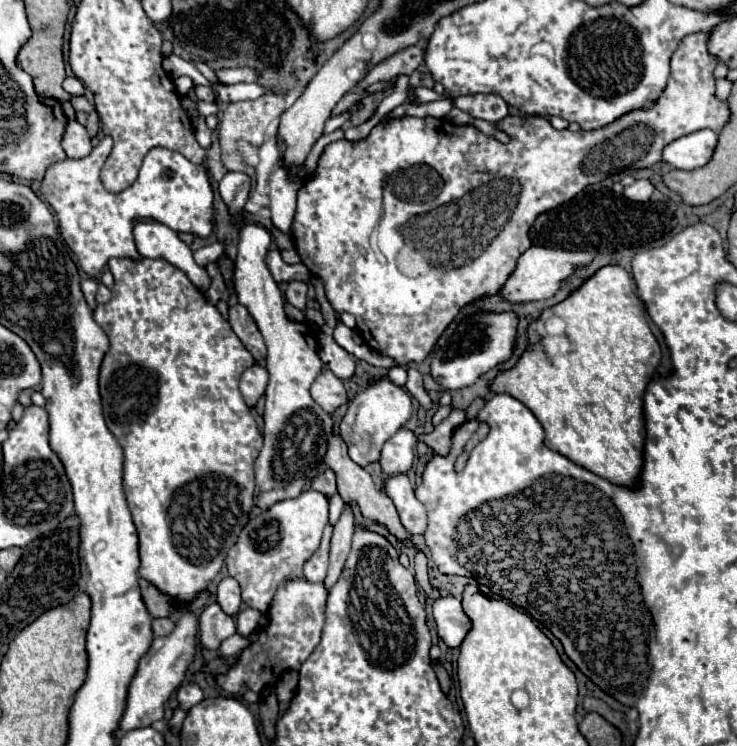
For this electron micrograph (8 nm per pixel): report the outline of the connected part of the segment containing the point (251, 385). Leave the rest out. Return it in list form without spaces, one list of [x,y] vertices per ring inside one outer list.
[[[255,363],[241,375],[241,393],[249,407],[253,407],[257,399],[265,393],[265,387],[267,387],[267,369],[265,367]]]

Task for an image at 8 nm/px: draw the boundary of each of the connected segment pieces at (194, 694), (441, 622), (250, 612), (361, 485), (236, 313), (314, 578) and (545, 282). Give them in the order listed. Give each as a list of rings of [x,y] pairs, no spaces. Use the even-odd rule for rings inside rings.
[[[187,683],[187,685],[181,685],[181,687],[177,689],[179,709],[183,709],[183,711],[189,711],[189,709],[191,709],[191,705],[199,703],[201,699],[203,699],[203,691],[201,691],[197,685]]]
[[[439,597],[433,601],[433,617],[437,621],[437,633],[449,647],[459,647],[471,623],[461,609],[461,601],[455,597]]]
[[[245,607],[243,611],[239,611],[239,615],[237,615],[237,631],[241,635],[249,635],[257,627],[259,615],[261,613],[257,609],[251,609],[251,607]]]
[[[333,435],[333,437],[329,439],[329,447],[327,447],[327,455],[325,455],[325,463],[335,471],[335,475],[337,475],[337,491],[339,491],[341,499],[343,499],[347,505],[355,503],[365,519],[371,519],[371,521],[377,521],[379,525],[385,525],[387,531],[389,531],[391,535],[395,535],[403,545],[411,547],[409,533],[407,533],[405,527],[401,525],[399,515],[397,515],[397,511],[395,511],[395,507],[393,507],[393,501],[385,495],[385,491],[375,489],[375,485],[373,485],[373,481],[371,481],[371,475],[369,475],[363,467],[359,467],[357,463],[353,463],[353,461],[349,459],[349,455],[347,455],[347,445],[343,443],[341,437]]]
[[[233,305],[229,309],[229,323],[233,327],[233,331],[237,333],[237,337],[243,341],[243,345],[247,347],[247,351],[255,357],[255,361],[265,359],[267,349],[265,349],[265,341],[253,321],[253,317],[249,315],[249,311],[243,305]]]
[[[327,525],[323,531],[323,539],[319,549],[313,553],[313,557],[305,563],[303,567],[303,577],[309,579],[311,583],[321,583],[325,579],[325,571],[327,571],[327,563],[329,563],[329,539],[331,539],[333,527]]]
[[[529,247],[529,251],[525,251],[521,255],[521,259],[517,259],[517,267],[513,269],[513,275],[509,275],[509,279],[501,287],[499,295],[507,303],[525,303],[525,301],[547,299],[559,291],[561,283],[571,275],[573,265],[587,265],[589,261],[591,261],[591,255],[585,251],[571,253],[571,251],[547,249],[547,247]]]

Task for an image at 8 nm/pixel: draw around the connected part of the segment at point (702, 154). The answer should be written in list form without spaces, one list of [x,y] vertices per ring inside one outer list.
[[[703,129],[681,139],[675,139],[663,149],[663,161],[675,169],[699,169],[713,157],[717,145],[717,133]]]

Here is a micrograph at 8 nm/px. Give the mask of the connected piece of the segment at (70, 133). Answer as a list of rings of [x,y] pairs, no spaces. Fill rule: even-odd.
[[[77,121],[67,123],[65,135],[63,135],[63,149],[65,149],[67,157],[73,157],[73,159],[79,159],[79,157],[85,157],[91,153],[91,149],[93,149],[91,137],[81,123],[77,123]]]

